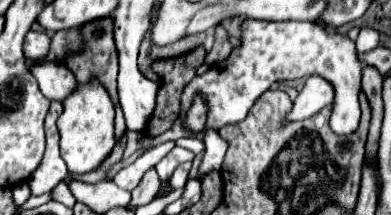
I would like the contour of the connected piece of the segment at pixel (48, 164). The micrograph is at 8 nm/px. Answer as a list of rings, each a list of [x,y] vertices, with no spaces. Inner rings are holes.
[[[52,101],[48,117],[46,117],[46,153],[42,163],[38,165],[36,173],[30,177],[30,191],[32,195],[44,195],[50,189],[56,187],[58,181],[64,181],[68,175],[66,163],[60,157],[58,151],[58,129],[56,129],[56,119],[62,113],[62,103]]]

